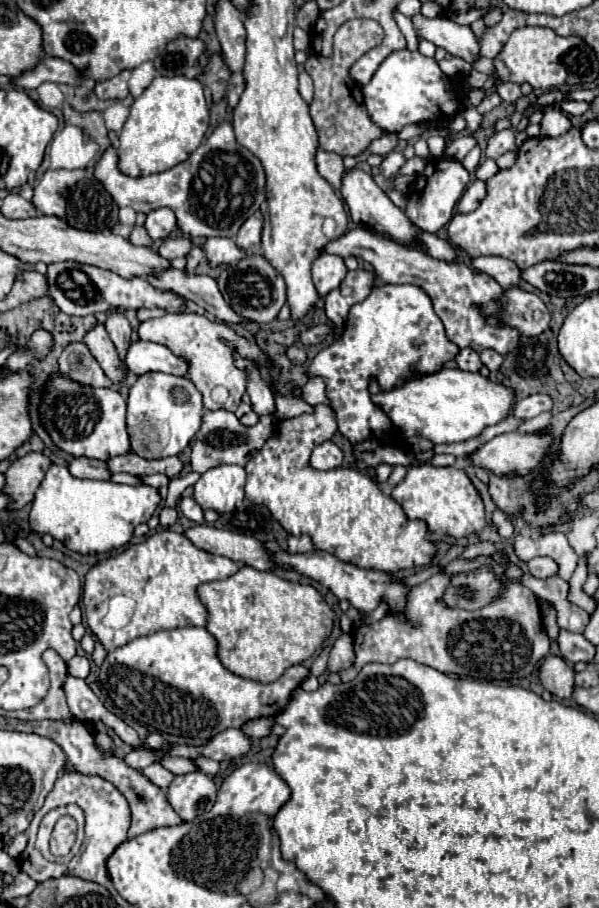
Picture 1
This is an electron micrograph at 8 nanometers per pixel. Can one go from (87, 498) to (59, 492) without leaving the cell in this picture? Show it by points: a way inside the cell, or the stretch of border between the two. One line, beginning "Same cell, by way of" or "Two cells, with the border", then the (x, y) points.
Same cell, by way of (72, 501)

